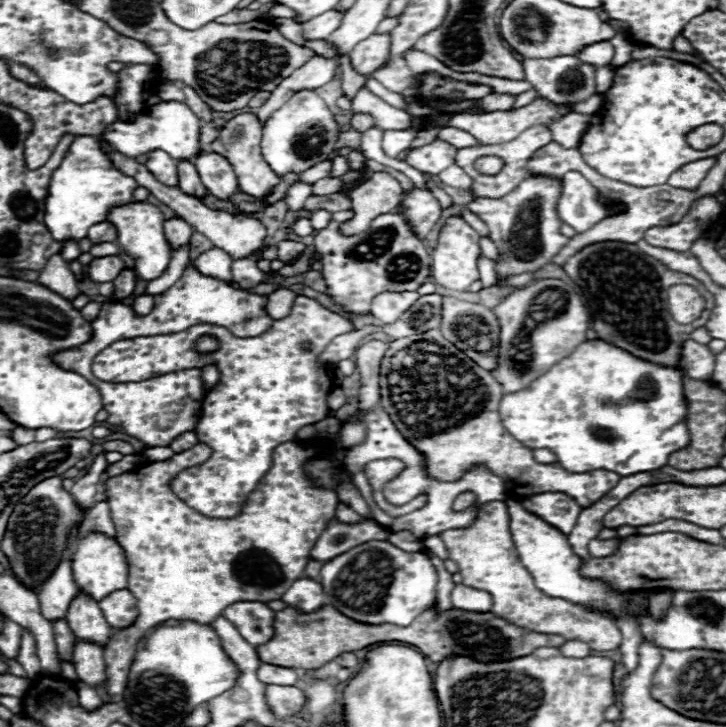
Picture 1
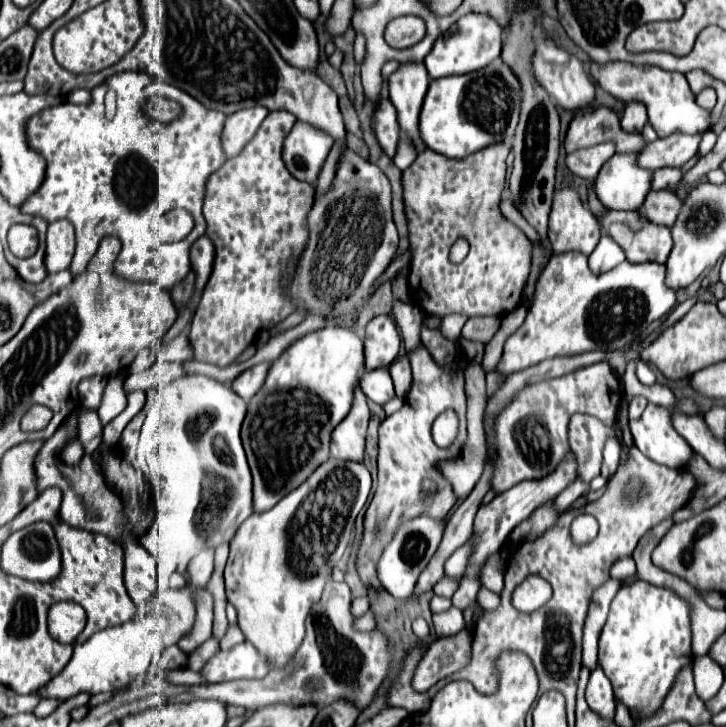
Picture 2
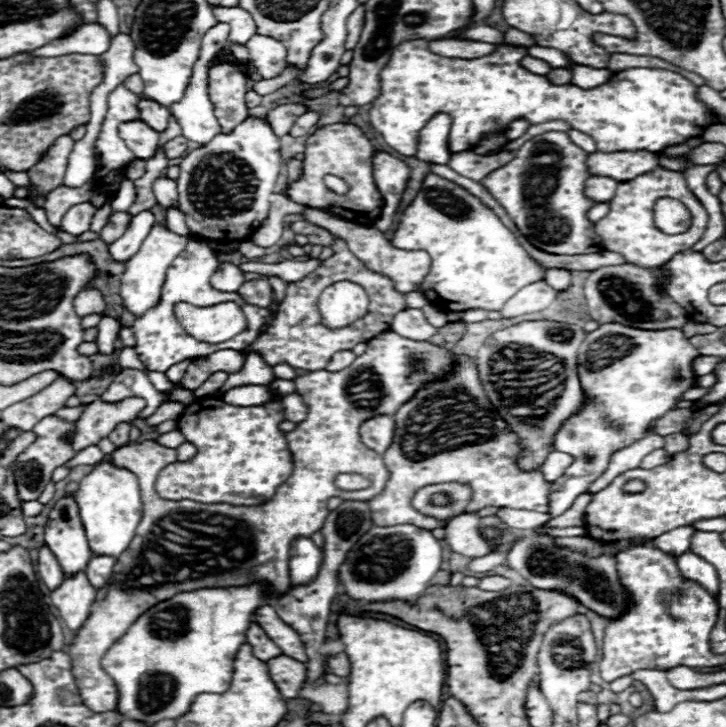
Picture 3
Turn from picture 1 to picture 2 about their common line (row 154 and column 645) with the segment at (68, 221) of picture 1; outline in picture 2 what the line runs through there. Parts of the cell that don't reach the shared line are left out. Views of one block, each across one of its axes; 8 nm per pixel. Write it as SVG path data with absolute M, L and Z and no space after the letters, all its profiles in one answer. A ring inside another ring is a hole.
M624 62L614 64L590 64L590 76L598 82L602 90L622 100L624 104L642 102L648 110L652 128L656 128L658 138L666 138L672 132L702 134L710 128L710 112L696 104L696 98L686 82L686 76L680 72L666 72L656 66L634 66Z

